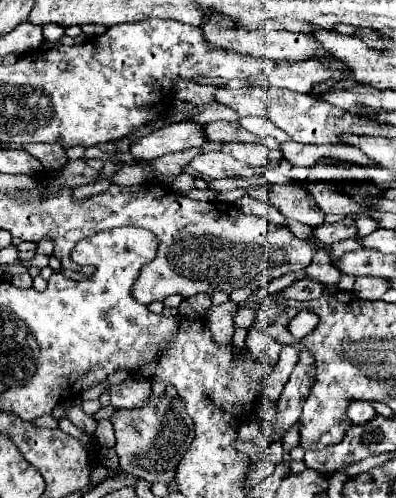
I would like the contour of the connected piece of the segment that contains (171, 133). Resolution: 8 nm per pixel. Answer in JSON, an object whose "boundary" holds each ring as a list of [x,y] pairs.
{"boundary":[[[179,122],[165,126],[139,142],[131,144],[131,154],[139,160],[155,160],[169,152],[181,152],[189,148],[199,148],[207,140],[203,124],[199,122]]]}

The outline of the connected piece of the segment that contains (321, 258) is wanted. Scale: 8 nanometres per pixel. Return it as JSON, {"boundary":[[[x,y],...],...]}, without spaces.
{"boundary":[[[324,251],[316,253],[306,272],[305,279],[317,280],[327,285],[337,285],[342,279],[342,274],[331,265],[330,257]]]}

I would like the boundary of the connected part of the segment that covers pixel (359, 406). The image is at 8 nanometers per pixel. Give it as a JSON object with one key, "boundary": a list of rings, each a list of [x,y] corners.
{"boundary":[[[357,400],[355,404],[351,404],[351,408],[347,408],[347,414],[349,414],[349,418],[355,424],[361,424],[361,426],[367,424],[367,422],[371,422],[377,416],[377,412],[373,410],[373,406],[367,404],[367,402],[361,402],[361,400]]]}

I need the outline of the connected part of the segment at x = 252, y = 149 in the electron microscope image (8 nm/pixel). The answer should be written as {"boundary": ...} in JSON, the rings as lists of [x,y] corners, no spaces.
{"boundary":[[[227,142],[221,150],[225,154],[235,156],[241,162],[251,166],[265,166],[267,164],[267,146],[265,144],[241,144],[241,142]]]}

